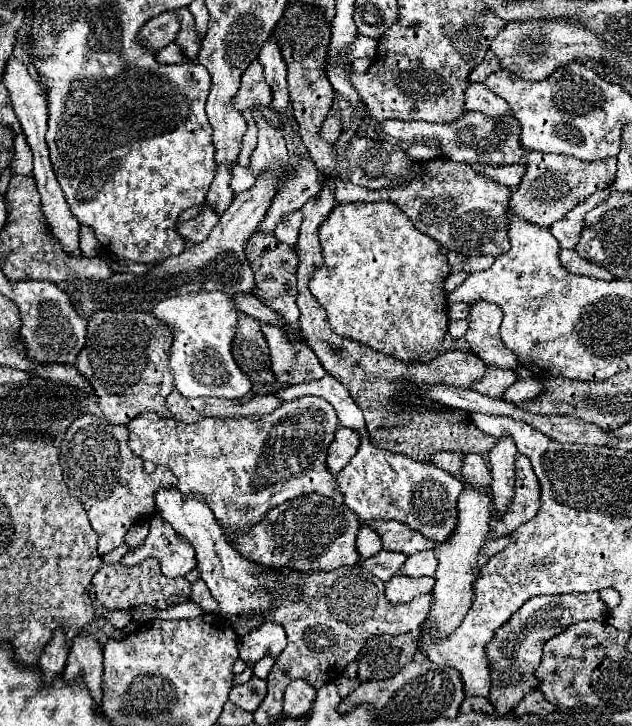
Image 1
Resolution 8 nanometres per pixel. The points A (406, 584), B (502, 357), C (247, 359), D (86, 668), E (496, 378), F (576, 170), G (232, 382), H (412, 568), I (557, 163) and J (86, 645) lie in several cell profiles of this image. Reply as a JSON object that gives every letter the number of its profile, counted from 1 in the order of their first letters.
{"A":1,"B":2,"C":3,"D":4,"E":5,"F":6,"G":7,"H":8,"I":6,"J":4}

